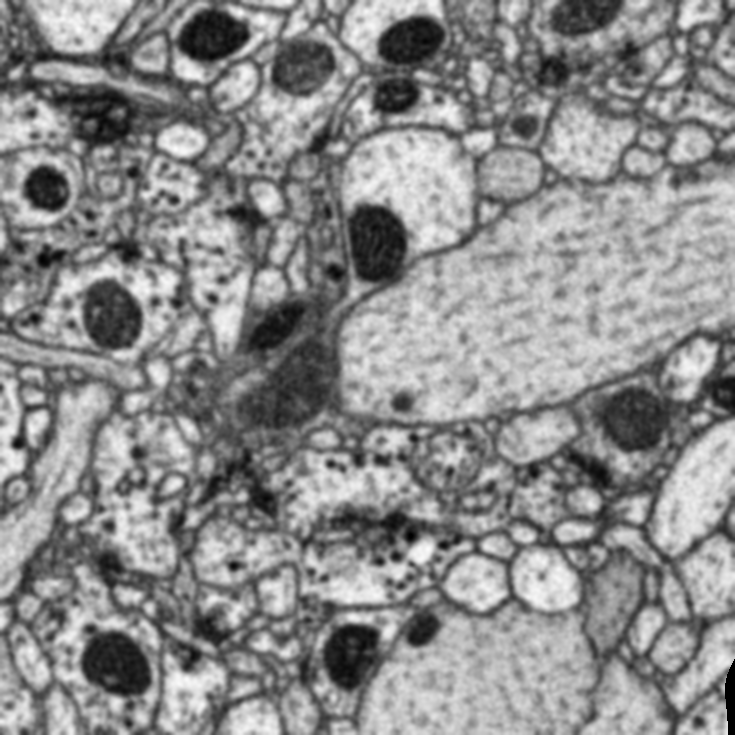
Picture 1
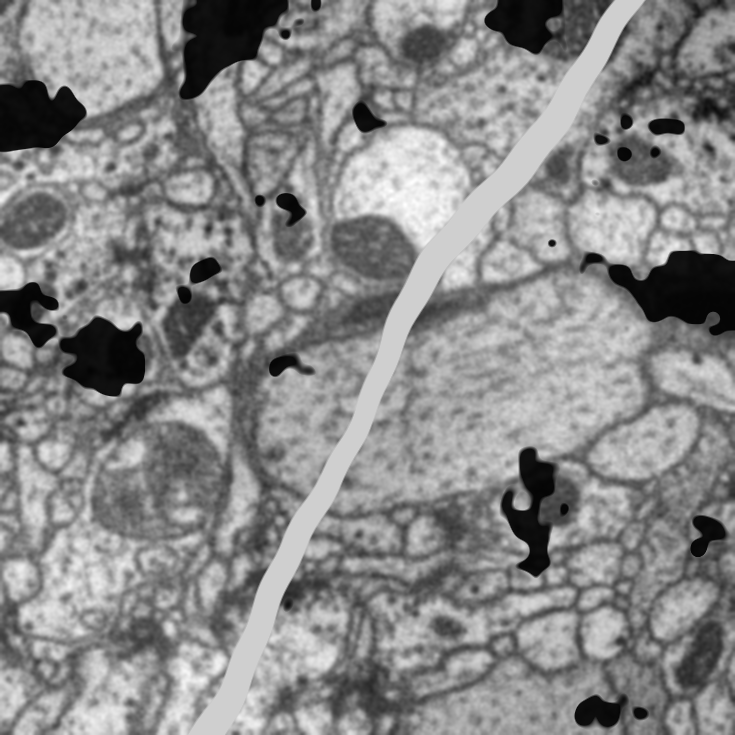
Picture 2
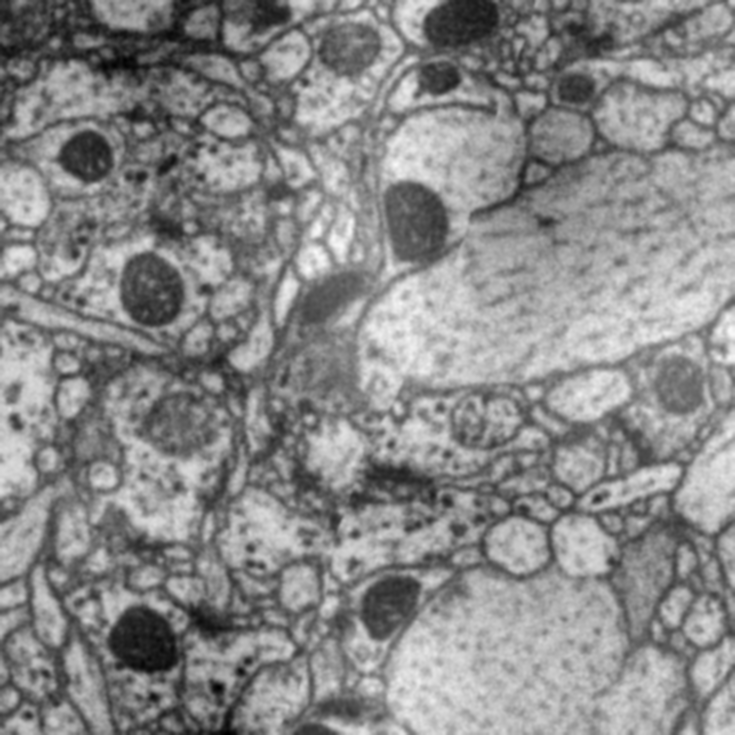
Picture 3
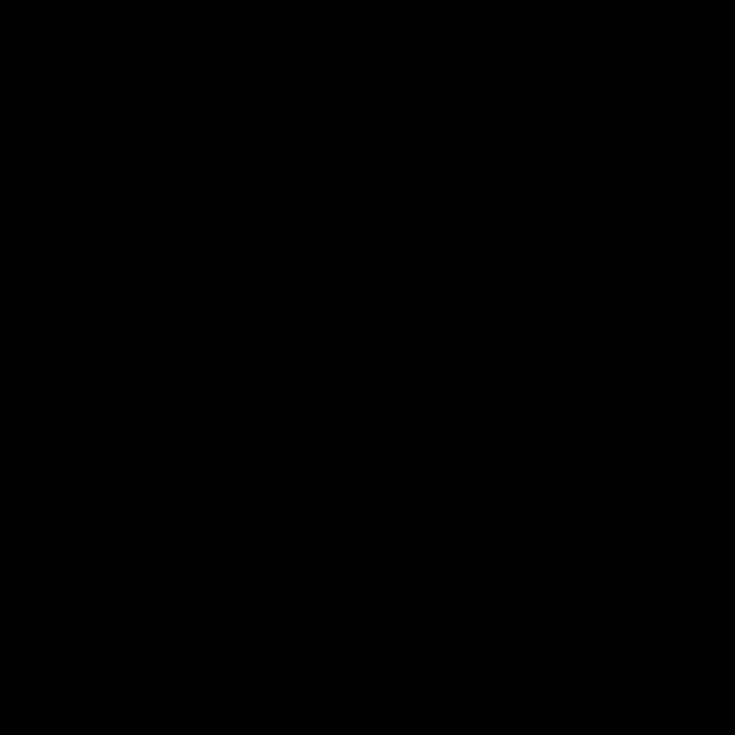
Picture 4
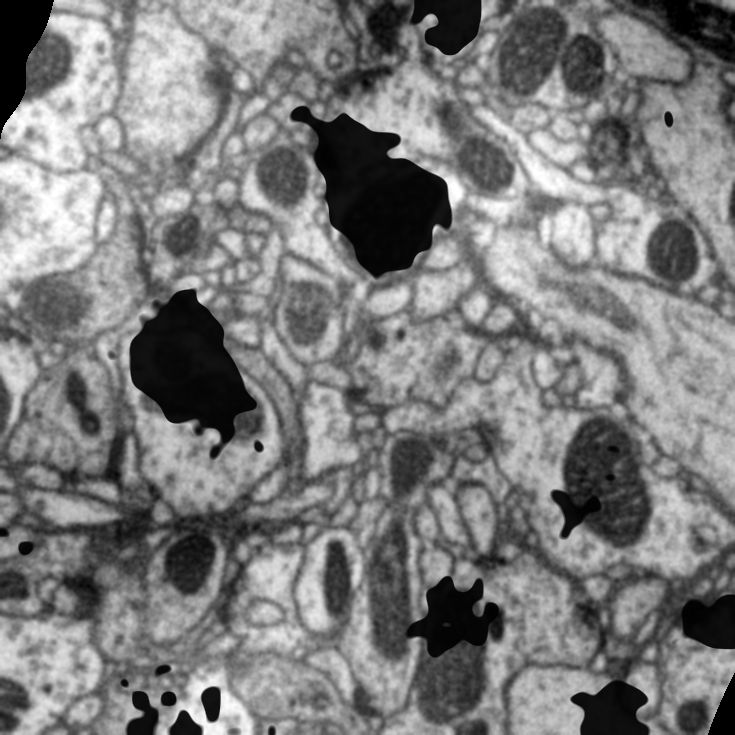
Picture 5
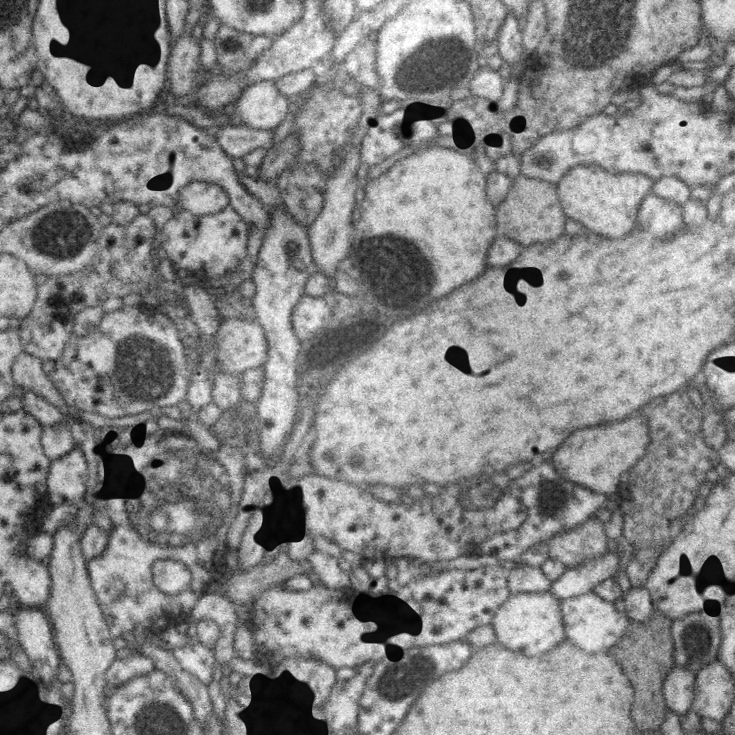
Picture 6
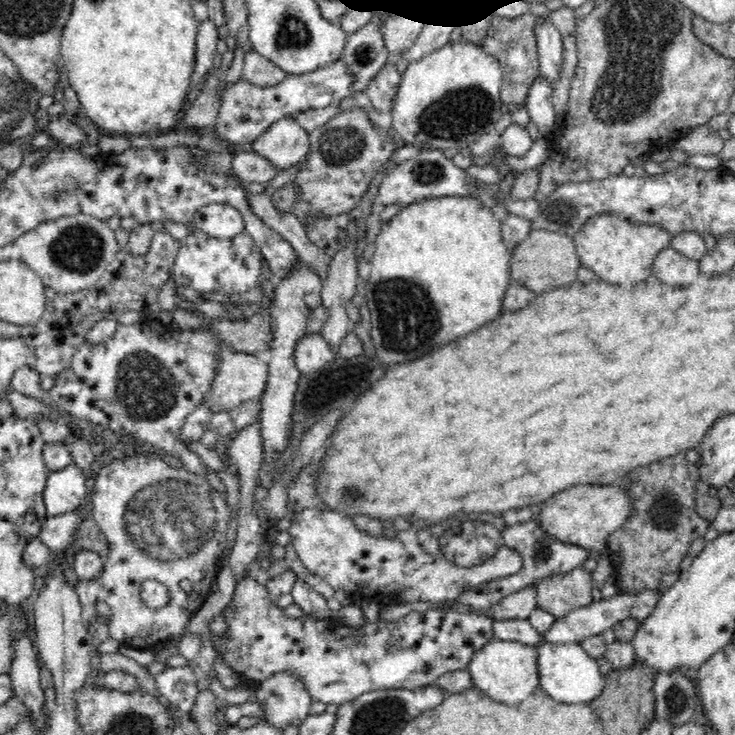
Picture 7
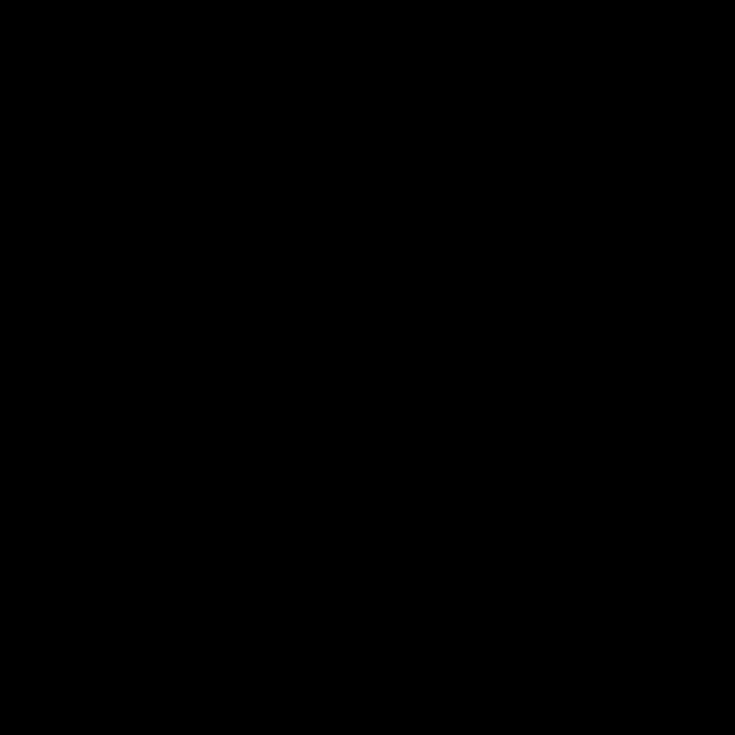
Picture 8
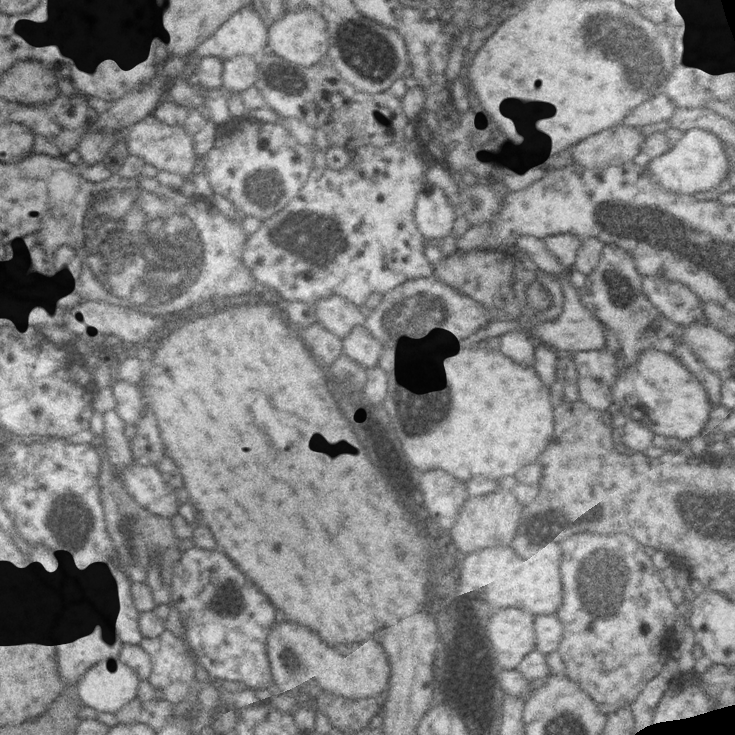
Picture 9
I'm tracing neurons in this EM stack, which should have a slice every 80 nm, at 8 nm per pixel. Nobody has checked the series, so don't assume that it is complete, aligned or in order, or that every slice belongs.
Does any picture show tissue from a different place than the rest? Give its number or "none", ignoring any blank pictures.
5

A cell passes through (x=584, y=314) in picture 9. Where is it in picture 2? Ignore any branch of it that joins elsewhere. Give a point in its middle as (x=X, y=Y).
(x=339, y=87)

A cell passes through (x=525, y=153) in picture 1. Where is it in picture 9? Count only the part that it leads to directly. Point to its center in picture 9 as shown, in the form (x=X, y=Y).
(x=491, y=521)

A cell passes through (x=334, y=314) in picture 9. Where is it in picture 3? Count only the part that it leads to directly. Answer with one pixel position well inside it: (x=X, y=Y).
(x=238, y=295)

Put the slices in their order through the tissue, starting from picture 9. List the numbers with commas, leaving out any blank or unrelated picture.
9, 2, 6, 7, 3, 1

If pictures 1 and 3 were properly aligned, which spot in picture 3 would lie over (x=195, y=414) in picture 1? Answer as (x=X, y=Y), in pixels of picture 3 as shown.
(x=232, y=391)

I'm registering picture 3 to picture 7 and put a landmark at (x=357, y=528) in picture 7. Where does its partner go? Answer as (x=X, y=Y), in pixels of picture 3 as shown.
(x=365, y=430)

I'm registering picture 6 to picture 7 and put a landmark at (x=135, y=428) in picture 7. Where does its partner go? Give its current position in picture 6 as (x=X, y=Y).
(x=137, y=411)

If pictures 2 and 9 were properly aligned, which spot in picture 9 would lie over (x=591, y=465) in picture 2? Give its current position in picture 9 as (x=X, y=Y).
(x=269, y=627)

